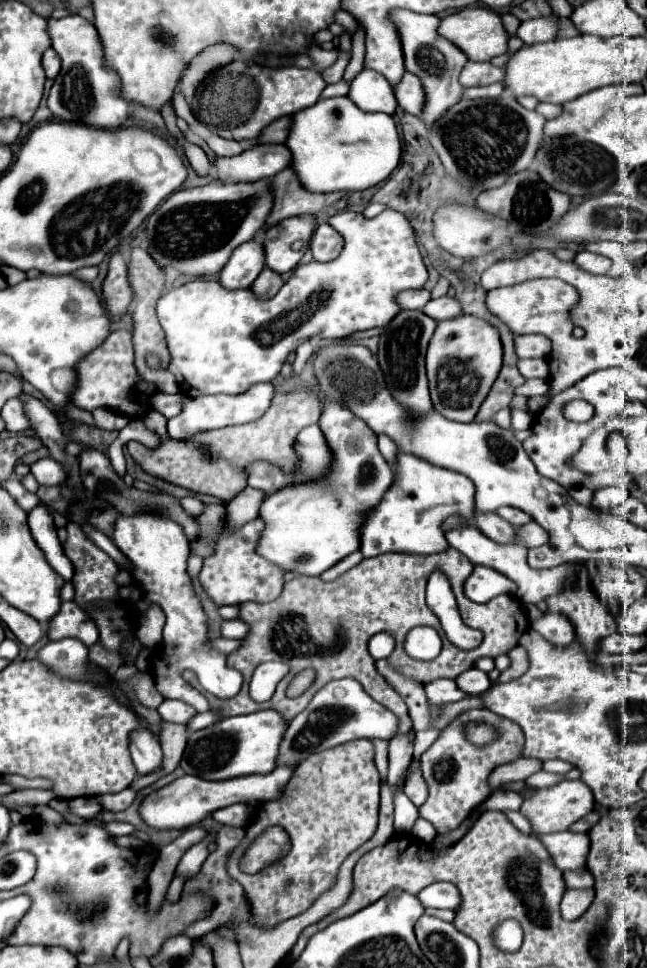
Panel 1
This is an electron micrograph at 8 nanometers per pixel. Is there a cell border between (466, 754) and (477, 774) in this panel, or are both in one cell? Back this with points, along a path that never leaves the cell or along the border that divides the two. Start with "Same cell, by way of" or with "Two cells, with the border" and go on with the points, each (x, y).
Same cell, by way of (473, 763)

